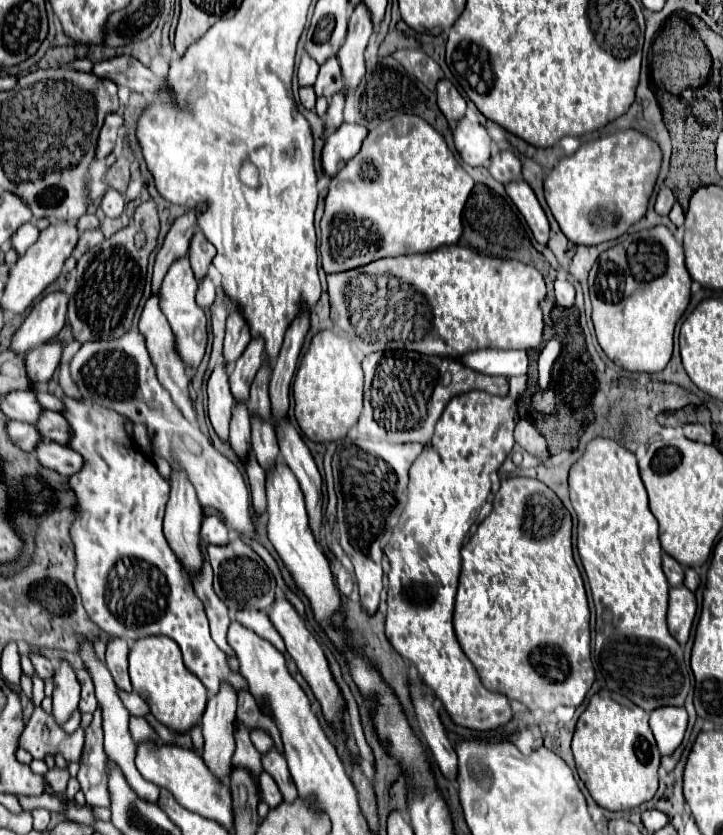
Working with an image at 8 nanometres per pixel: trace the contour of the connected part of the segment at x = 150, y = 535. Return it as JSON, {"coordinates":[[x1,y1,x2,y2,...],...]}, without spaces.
{"coordinates":[[61,395,61,401,65,407,61,415,71,427,71,441,67,445,83,457,83,467,69,477,69,487,77,497,75,521,71,523,71,543,75,547,75,581,87,615,111,637,123,637,127,641,147,635,171,637,183,653,183,663,189,671,195,671,207,693,217,693,221,681,229,681,235,691,247,689,243,677,227,667,227,655,211,639,207,615,185,615,185,589,179,589,179,573,173,573,173,551,163,532,169,481,159,475,153,459,143,453,125,431,125,423,129,419,125,415,113,413,111,409,99,407,85,397,77,401]]}

